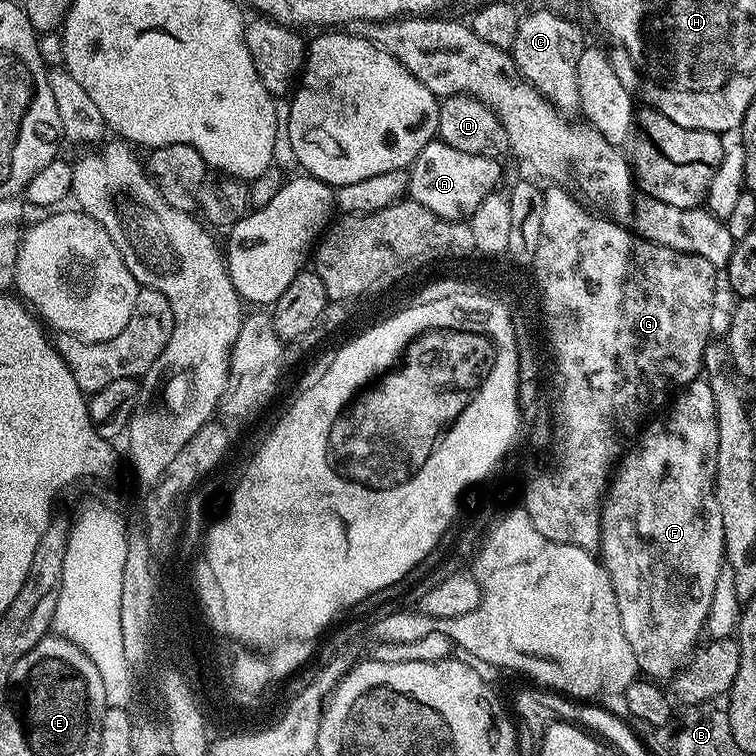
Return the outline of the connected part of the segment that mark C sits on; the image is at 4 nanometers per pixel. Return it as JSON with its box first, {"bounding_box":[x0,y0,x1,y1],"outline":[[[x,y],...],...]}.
{"bounding_box":[510,8,586,114],"outline":[[[540,8],[537,12],[521,15],[518,26],[518,38],[510,49],[512,61],[524,76],[524,80],[536,92],[541,92],[561,114],[579,113],[578,98],[578,58],[586,46],[586,40],[580,28],[572,20]]]}

